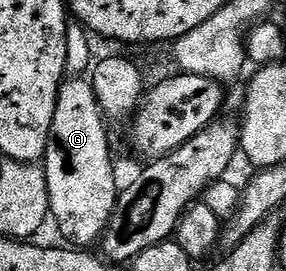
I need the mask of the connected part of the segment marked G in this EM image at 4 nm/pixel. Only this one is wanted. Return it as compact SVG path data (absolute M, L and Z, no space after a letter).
M68 77L60 85L56 98L54 121L48 134L48 148L42 160L46 185L49 186L49 209L55 221L55 230L60 230L69 244L80 249L88 249L101 242L104 230L116 208L118 186L116 171L112 168L112 151L108 148L108 131L104 128L106 116L100 110L100 102L91 82L84 77Z

